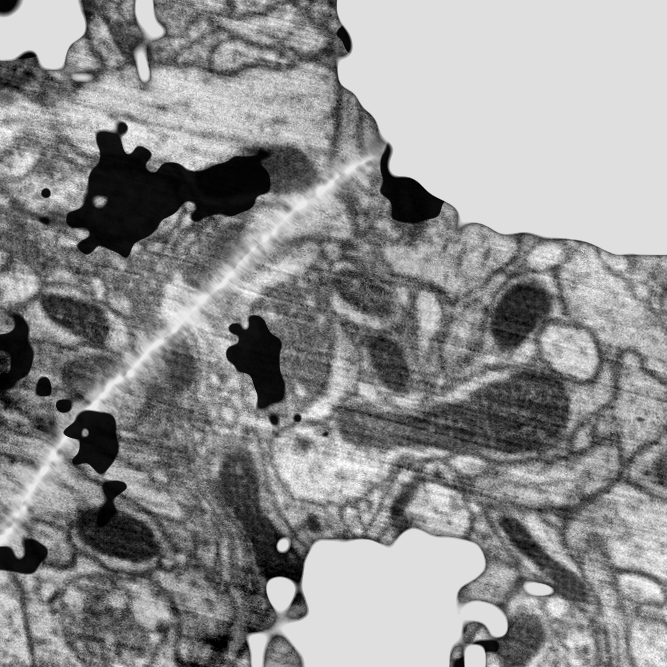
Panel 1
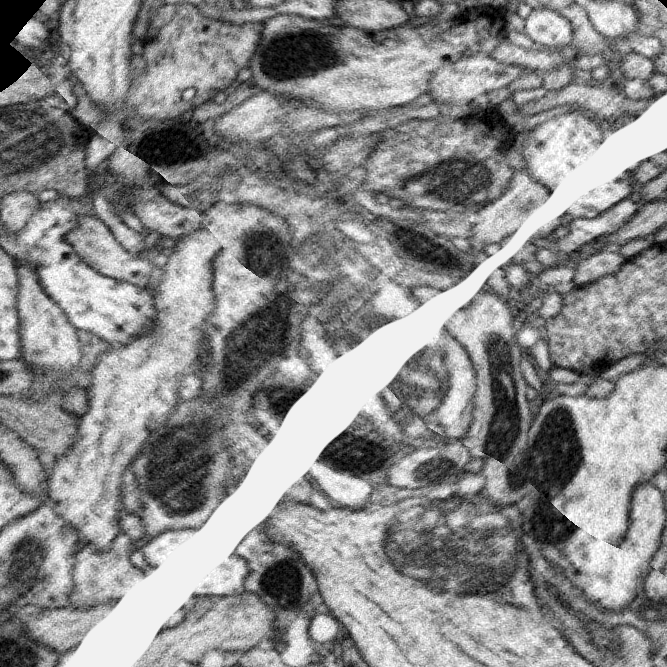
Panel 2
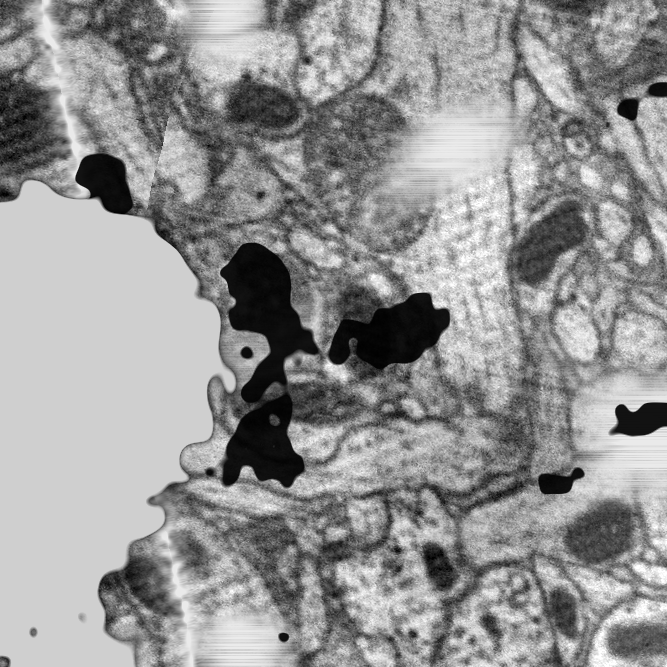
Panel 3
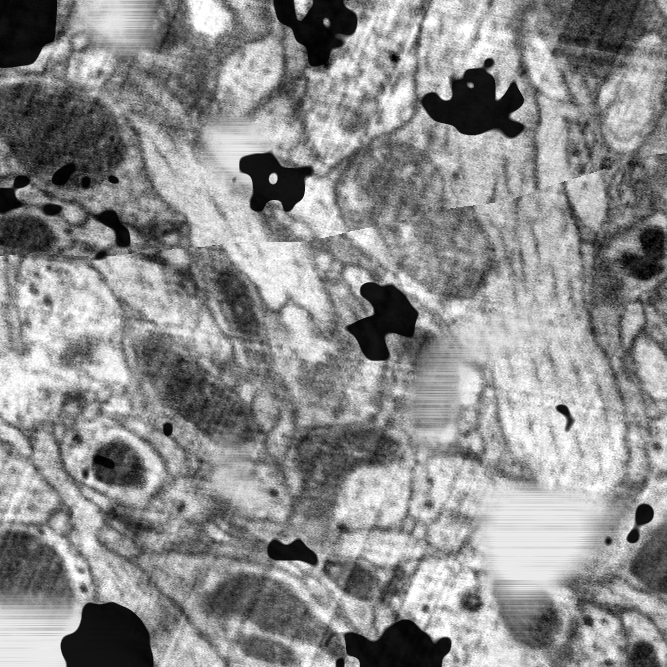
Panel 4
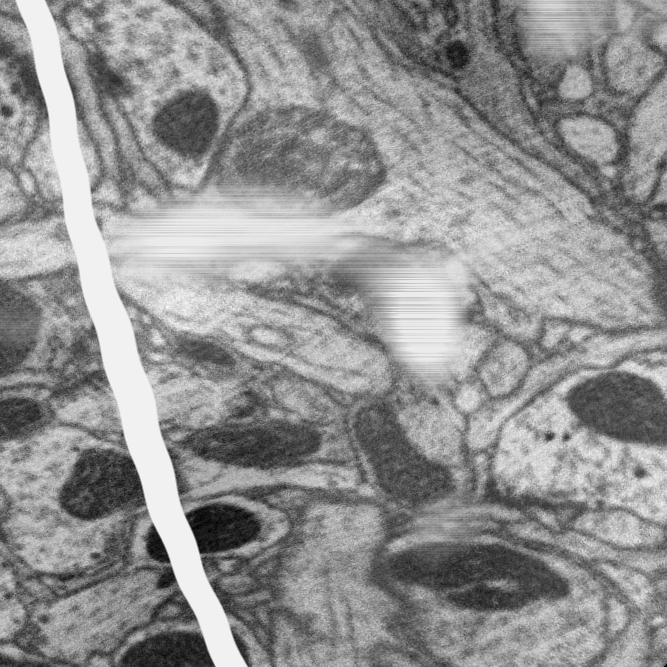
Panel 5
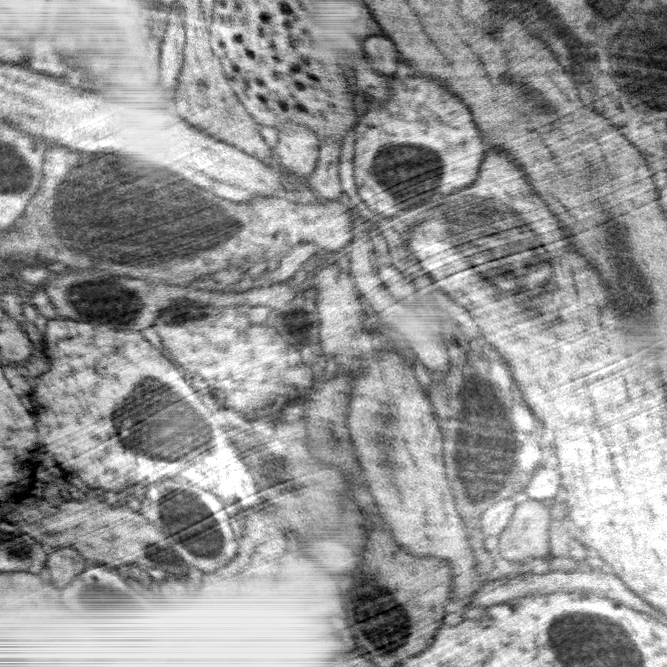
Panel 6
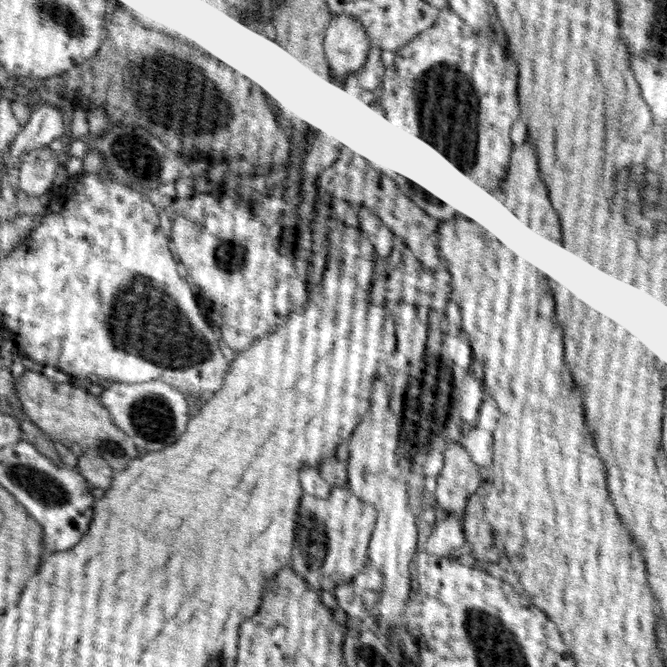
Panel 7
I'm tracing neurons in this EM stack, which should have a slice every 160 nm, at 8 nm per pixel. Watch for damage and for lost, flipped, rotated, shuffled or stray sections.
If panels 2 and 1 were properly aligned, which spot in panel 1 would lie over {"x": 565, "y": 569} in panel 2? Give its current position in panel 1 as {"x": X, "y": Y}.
{"x": 315, "y": 126}

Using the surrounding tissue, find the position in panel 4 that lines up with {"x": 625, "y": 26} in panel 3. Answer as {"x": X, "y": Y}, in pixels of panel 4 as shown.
{"x": 653, "y": 60}

